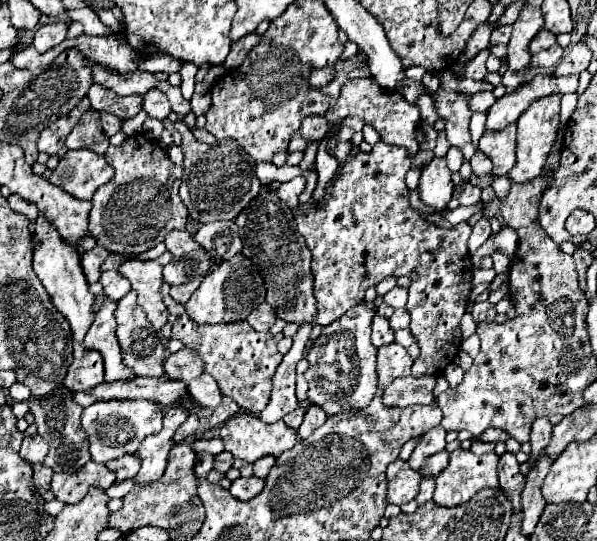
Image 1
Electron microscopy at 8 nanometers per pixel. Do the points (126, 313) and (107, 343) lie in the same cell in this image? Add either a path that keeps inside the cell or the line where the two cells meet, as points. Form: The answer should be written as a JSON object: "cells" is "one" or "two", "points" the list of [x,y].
{"cells":"two","points":[[118,302],[117,309],[114,313],[116,318],[116,337],[120,344],[123,364],[126,367],[128,367],[130,371],[133,371],[134,376]]}

